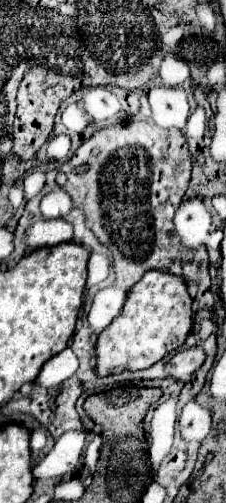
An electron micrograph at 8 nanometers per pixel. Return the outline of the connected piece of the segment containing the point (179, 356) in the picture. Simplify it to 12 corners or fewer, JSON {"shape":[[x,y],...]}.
{"shape":[[205,350],[177,352],[165,368],[175,380],[187,380],[205,362]]}

